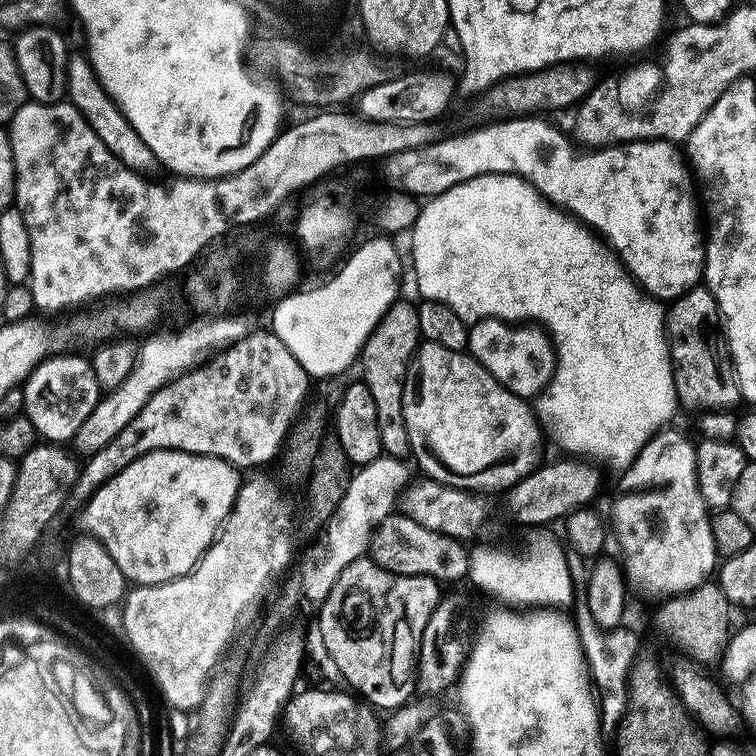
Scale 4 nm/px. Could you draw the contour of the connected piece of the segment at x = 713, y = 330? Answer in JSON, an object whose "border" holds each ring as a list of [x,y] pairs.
{"border":[[[707,286],[688,289],[667,305],[664,335],[668,337],[672,358],[672,377],[676,398],[681,405],[699,410],[728,410],[731,404],[741,403],[740,388],[732,359],[721,335],[720,307]]]}

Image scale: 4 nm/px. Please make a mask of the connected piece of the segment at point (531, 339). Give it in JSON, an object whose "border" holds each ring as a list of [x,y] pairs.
{"border":[[[495,318],[475,321],[468,330],[467,351],[501,386],[516,396],[539,397],[556,372],[556,345],[543,327],[532,322]]]}

